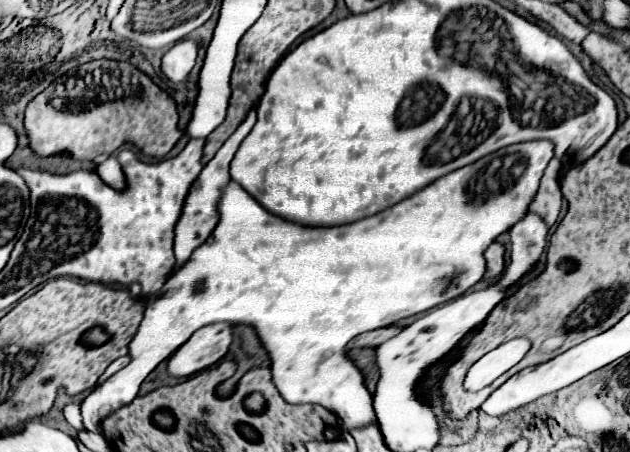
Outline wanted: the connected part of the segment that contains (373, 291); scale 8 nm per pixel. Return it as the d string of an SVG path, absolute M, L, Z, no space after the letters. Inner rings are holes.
M525 141L519 145L509 145L495 155L487 155L473 165L461 167L459 171L437 179L423 191L411 195L411 199L405 199L403 203L397 203L379 215L325 229L303 227L275 217L265 211L243 187L239 187L235 181L229 181L227 187L223 187L223 199L219 199L219 223L215 225L215 231L211 231L209 239L195 249L191 259L167 279L163 289L147 297L143 321L137 335L129 343L131 363L111 375L111 379L97 383L81 401L83 427L89 431L101 431L99 423L119 407L131 403L143 379L163 359L183 345L193 331L215 321L249 325L255 329L271 359L273 383L287 403L321 405L343 421L345 431L375 423L373 397L363 385L361 371L345 357L345 345L359 333L393 325L399 319L447 303L483 279L487 263L483 257L485 249L527 213L527 207L535 197L551 159L551 141ZM491 159L499 161L499 165L493 167ZM197 283L203 283L201 293L193 291Z

